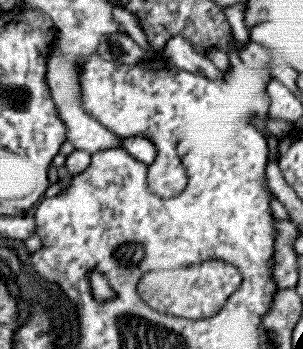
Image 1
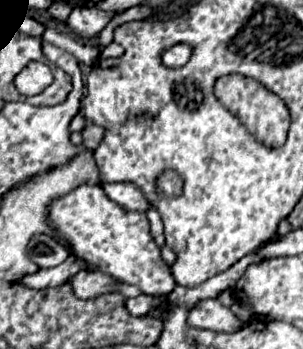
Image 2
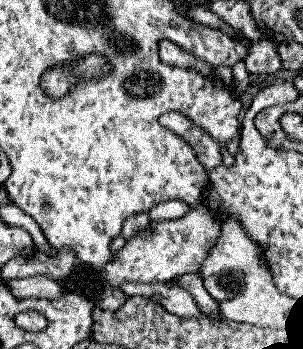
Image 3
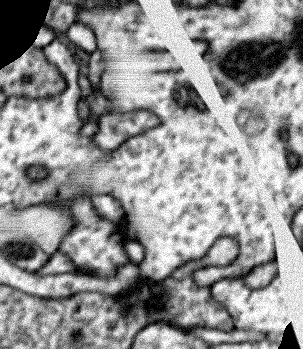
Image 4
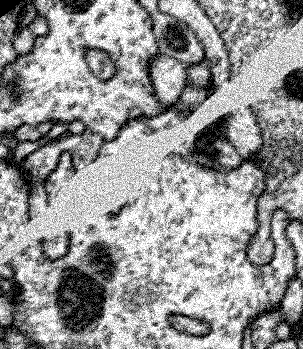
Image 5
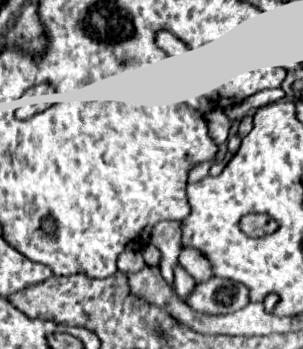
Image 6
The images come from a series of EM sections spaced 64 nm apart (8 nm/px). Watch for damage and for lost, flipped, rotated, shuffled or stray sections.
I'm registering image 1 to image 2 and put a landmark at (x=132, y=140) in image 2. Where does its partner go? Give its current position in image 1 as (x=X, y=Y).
(x=115, y=189)

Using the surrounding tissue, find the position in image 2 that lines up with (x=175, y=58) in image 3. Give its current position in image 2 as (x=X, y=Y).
(x=169, y=57)

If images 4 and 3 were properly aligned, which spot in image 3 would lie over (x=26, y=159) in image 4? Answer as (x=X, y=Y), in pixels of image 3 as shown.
(x=262, y=201)

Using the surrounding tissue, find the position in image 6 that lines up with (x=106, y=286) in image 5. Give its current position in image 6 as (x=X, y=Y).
(x=107, y=53)

